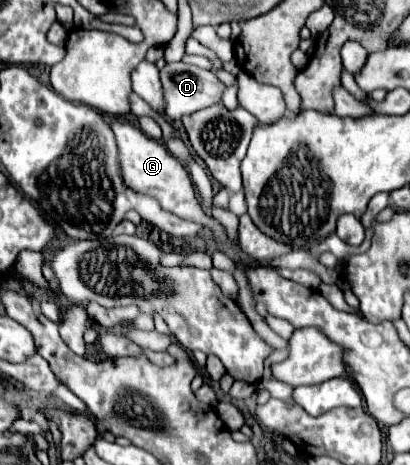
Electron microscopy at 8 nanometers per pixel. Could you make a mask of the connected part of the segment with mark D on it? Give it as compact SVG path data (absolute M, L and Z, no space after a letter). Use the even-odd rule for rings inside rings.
M167 63L161 71L165 115L169 119L181 119L183 115L195 113L221 101L225 85L213 77L213 71L205 71L195 65Z

